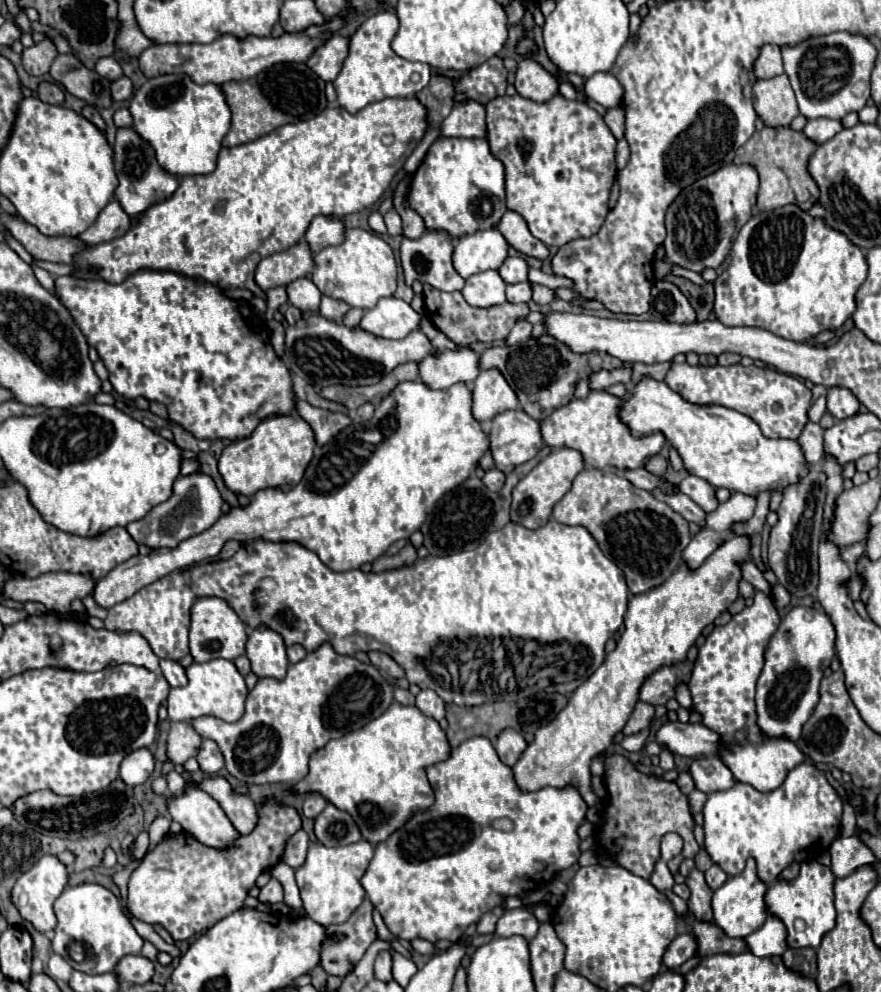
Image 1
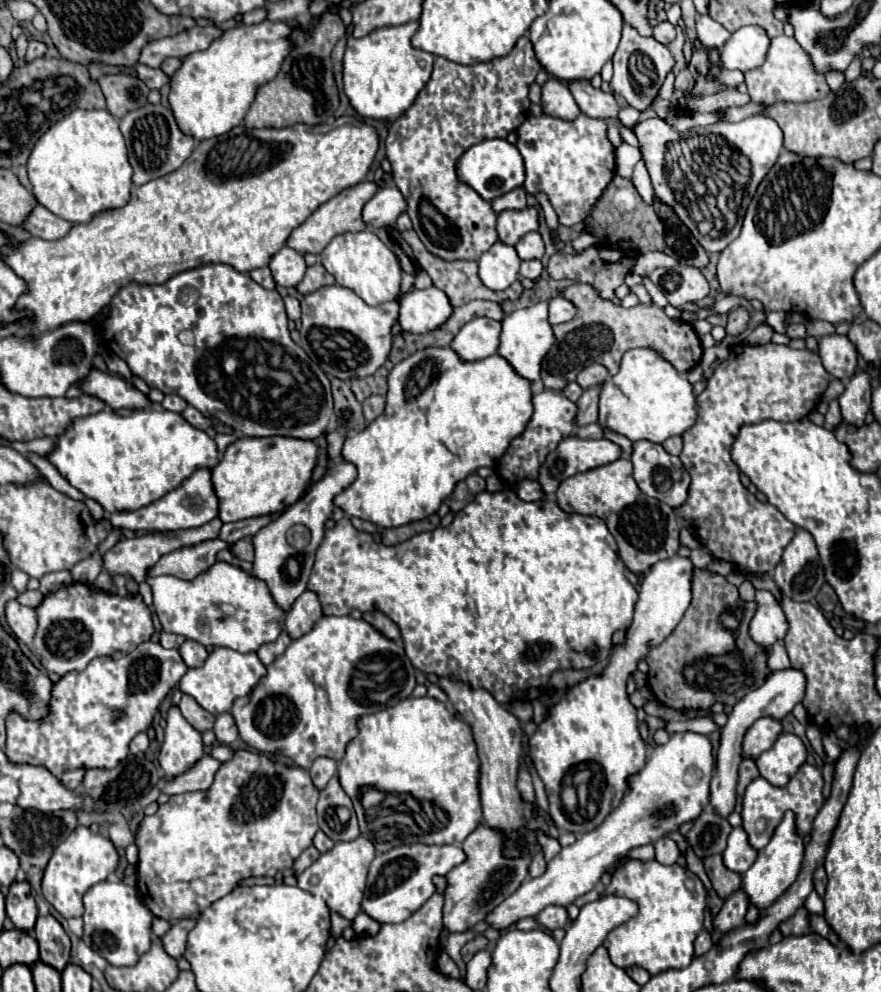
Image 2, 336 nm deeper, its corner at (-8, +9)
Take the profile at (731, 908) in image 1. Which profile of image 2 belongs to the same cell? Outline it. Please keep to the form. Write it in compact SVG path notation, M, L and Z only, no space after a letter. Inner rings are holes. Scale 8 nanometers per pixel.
M787 811L785 817L783 817L783 821L779 823L779 827L775 829L771 841L767 843L767 847L763 847L759 851L759 857L751 865L751 869L747 873L743 873L743 889L745 889L745 893L749 895L749 901L755 907L765 909L765 907L773 905L773 901L777 897L781 897L789 889L789 885L799 875L801 861L803 861L803 851L805 851L803 837L795 829L795 813Z

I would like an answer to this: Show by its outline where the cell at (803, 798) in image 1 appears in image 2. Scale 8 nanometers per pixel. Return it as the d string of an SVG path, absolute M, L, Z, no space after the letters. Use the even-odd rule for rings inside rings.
M807 763L801 765L799 771L791 777L791 781L785 787L775 787L767 779L757 777L755 781L751 781L747 785L747 791L743 795L743 811L741 811L743 827L745 827L747 835L749 835L751 847L763 849L769 843L775 827L779 825L779 821L783 819L783 813L787 809L795 811L799 833L807 835L811 831L811 823L813 823L817 811L821 809L823 801L825 801L823 799L823 777L821 777L821 771L817 767L813 767L813 765L807 765Z

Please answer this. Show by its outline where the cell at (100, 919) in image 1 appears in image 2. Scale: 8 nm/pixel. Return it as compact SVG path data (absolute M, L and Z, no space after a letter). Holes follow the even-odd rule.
M101 881L85 893L83 903L83 941L87 947L105 957L111 965L125 967L135 965L139 957L147 953L147 949L151 947L151 923L155 915L141 903L135 887L125 885L123 881Z

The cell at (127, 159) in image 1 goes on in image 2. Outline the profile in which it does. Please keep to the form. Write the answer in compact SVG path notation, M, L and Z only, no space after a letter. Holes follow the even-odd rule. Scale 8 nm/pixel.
M147 103L145 107L139 107L131 113L127 113L119 121L119 127L121 127L121 133L123 133L125 143L127 143L129 163L135 171L133 173L133 183L135 185L149 183L157 177L163 177L163 175L179 169L183 165L183 161L191 155L193 147L195 147L195 139L191 135L185 135L177 127L171 109L163 107L163 105Z

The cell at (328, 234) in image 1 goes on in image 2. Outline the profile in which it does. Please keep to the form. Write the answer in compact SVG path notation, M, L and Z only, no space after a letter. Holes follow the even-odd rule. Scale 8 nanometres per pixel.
M387 185L381 187L371 201L367 201L363 209L363 219L371 227L385 227L389 223L395 223L397 217L405 213L405 209L407 209L405 197L399 193L397 187Z

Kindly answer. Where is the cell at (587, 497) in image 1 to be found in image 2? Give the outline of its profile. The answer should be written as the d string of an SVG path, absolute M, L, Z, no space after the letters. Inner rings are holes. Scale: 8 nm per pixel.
M625 457L565 479L555 495L559 507L567 513L601 517L617 541L619 557L623 559L627 569L637 575L645 575L651 565L661 559L673 557L679 549L679 523L673 509L663 501L651 499L641 493L633 479L631 461Z

